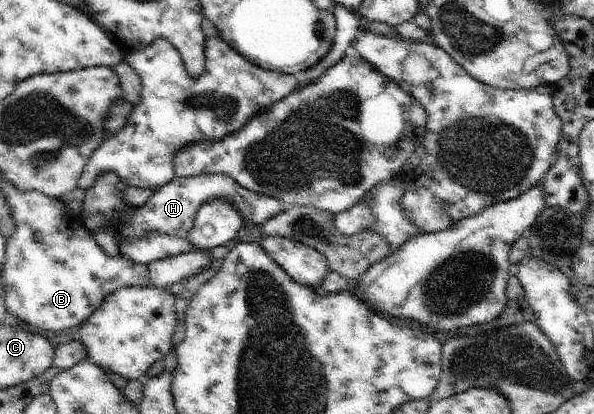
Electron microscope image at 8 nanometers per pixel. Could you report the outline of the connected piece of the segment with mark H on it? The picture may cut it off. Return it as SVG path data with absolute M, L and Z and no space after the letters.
M101 172L101 176L95 180L95 184L85 192L80 217L83 218L85 228L95 238L95 234L103 228L114 234L117 244L121 244L127 238L145 238L151 232L169 234L177 238L185 239L193 228L196 212L211 198L221 198L227 202L233 202L235 210L239 210L243 222L253 225L262 225L279 212L283 212L288 206L270 196L253 192L241 186L231 176L224 174L200 174L197 176L175 177L156 190L143 206L129 206L123 202L123 192L126 185L113 174L113 172Z

